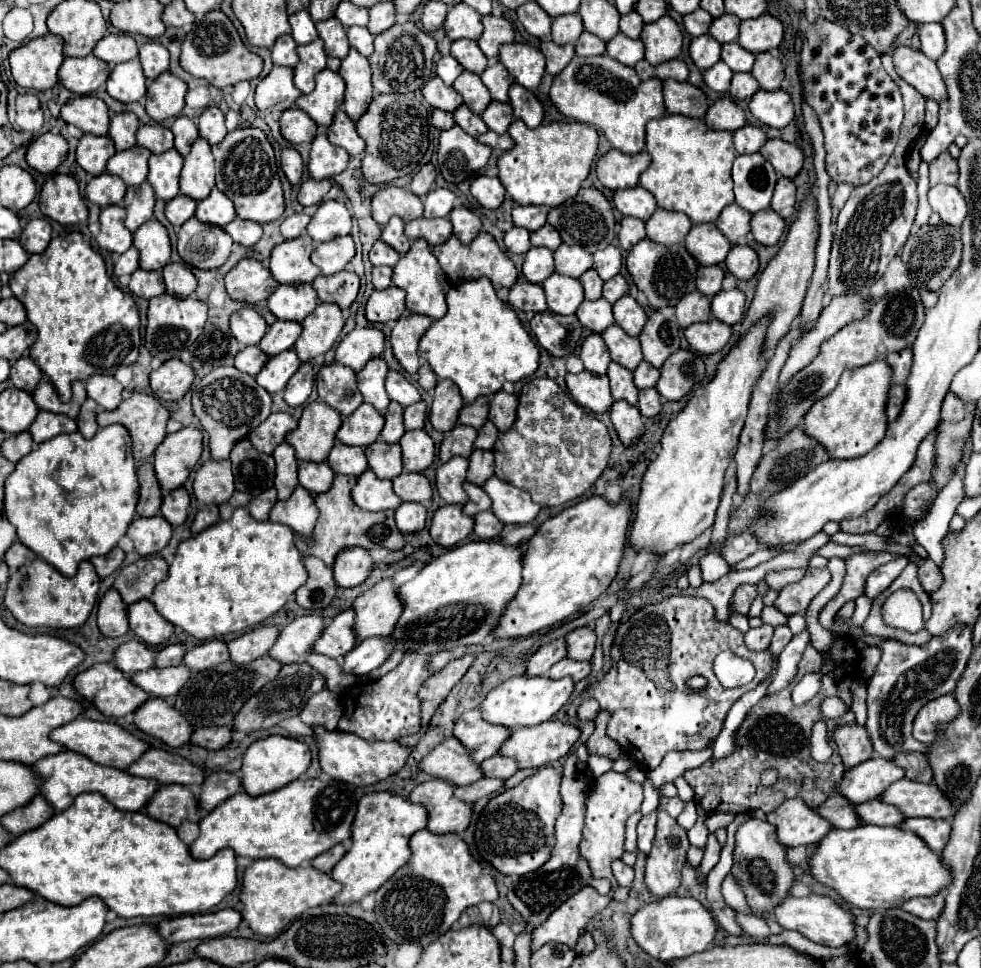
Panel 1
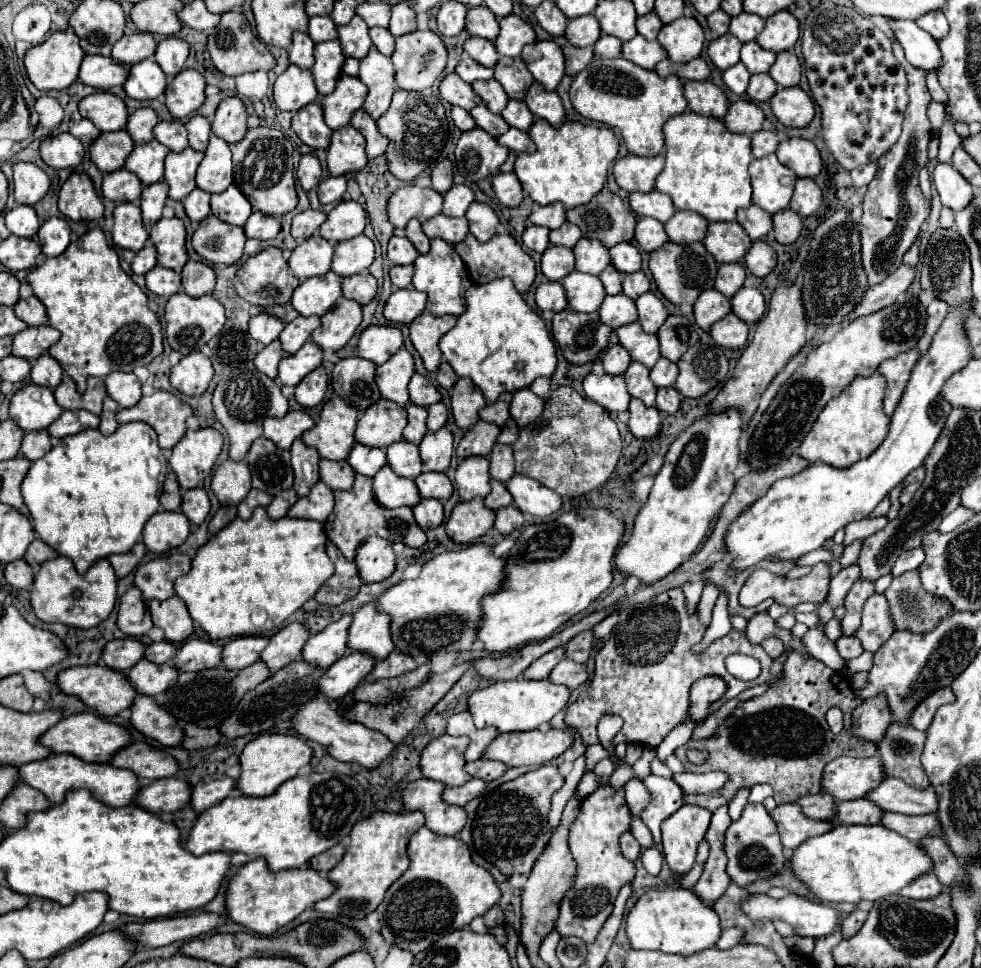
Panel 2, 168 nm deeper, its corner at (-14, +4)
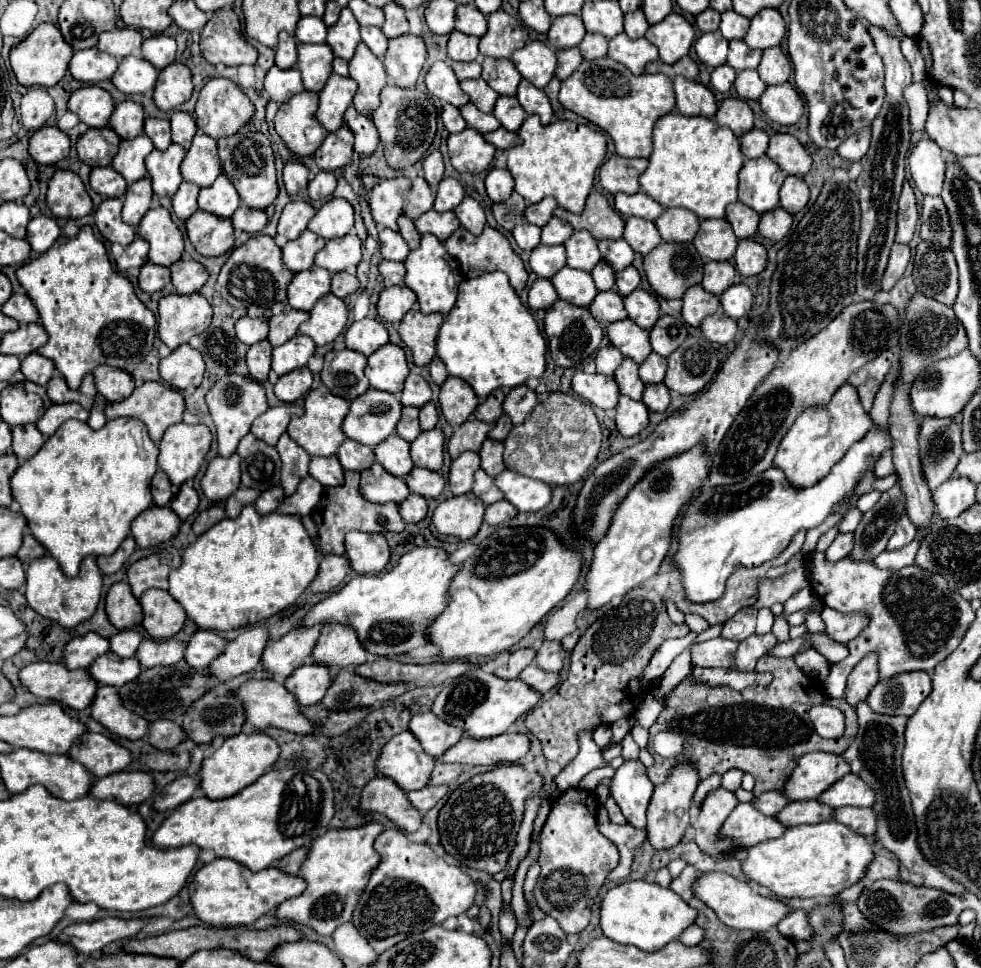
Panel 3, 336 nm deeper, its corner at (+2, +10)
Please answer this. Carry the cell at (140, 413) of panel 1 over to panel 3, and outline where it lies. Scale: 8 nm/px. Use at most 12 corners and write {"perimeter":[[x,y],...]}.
{"perimeter":[[148,381],[106,419],[136,417],[150,439],[182,421],[184,399],[164,383]]}

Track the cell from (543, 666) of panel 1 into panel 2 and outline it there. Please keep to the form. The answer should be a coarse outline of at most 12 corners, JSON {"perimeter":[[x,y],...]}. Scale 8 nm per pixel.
{"perimeter":[[556,647],[536,659],[524,679],[548,679],[554,665],[564,659]]}

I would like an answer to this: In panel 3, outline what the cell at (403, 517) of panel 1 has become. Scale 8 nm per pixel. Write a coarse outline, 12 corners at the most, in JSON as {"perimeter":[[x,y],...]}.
{"perimeter":[[412,493],[400,503],[406,523],[418,523],[428,513],[428,501]]}

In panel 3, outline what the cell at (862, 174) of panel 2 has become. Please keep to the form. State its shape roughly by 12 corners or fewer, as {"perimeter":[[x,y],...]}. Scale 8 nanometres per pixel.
{"perimeter":[[870,129],[854,133],[840,145],[838,155],[856,163],[866,155]]}

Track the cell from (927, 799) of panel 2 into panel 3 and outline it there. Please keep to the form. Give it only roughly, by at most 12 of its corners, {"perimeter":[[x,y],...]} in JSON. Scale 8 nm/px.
{"perimeter":[[848,773],[818,797],[834,809],[872,807],[876,793],[866,781]]}

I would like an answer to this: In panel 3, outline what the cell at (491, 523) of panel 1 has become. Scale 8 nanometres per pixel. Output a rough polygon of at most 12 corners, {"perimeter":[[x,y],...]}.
{"perimeter":[[506,499],[486,507],[484,521],[498,527],[518,511]]}

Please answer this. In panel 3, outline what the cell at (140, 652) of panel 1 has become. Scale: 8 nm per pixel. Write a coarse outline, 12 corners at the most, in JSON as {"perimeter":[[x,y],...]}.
{"perimeter":[[98,633],[74,637],[64,649],[64,665],[88,669],[110,651]]}

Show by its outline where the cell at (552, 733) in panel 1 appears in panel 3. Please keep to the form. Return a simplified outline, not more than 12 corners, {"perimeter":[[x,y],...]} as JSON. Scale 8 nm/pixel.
{"perimeter":[[518,731],[464,735],[440,759],[464,765],[516,763],[530,751]]}

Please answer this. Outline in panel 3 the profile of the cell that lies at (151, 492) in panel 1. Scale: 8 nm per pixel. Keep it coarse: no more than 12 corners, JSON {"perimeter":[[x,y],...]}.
{"perimeter":[[164,471],[152,477],[154,505],[168,505],[172,485]]}

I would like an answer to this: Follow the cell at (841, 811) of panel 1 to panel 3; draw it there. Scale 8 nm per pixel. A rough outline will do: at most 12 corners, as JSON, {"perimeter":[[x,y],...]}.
{"perimeter":[[780,791],[762,793],[754,805],[770,815],[778,815],[788,797]]}

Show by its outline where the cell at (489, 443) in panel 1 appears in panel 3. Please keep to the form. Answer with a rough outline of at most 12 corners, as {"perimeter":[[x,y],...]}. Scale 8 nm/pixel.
{"perimeter":[[506,415],[494,423],[488,433],[490,439],[504,441],[512,429],[512,421]]}

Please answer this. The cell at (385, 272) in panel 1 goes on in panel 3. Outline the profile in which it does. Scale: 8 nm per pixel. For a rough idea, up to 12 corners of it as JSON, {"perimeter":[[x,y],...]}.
{"perimeter":[[380,261],[378,265],[386,283],[404,283],[404,263]]}

